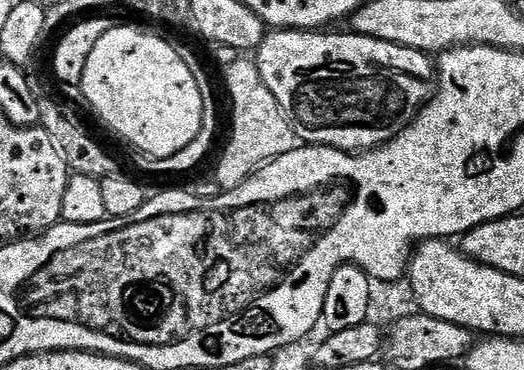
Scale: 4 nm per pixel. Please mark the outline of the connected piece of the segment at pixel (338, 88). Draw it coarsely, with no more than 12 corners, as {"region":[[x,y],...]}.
{"region":[[271,30],[253,59],[307,146],[370,152],[435,96],[432,57]]}

